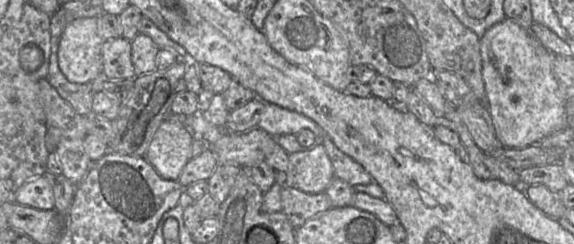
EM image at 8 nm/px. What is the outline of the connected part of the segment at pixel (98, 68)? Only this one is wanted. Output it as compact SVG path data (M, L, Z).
M80 18L67 24L56 46L59 69L68 81L85 84L102 77L102 45L106 40L100 34L99 19Z

